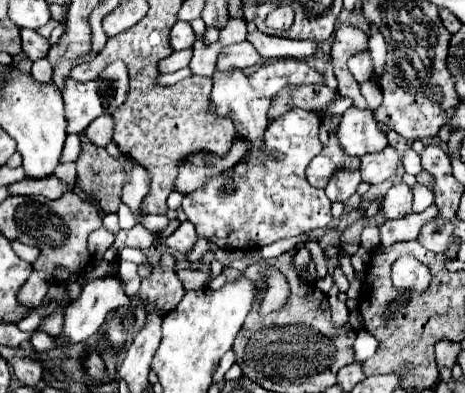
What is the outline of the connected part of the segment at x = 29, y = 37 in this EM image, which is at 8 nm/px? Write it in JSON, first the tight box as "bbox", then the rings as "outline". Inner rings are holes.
{"bbox":[21,29,49,61],"outline":[[[21,29],[21,41],[23,41],[23,53],[35,61],[39,57],[45,57],[49,51],[49,43],[43,35],[39,35],[33,29]]]}

